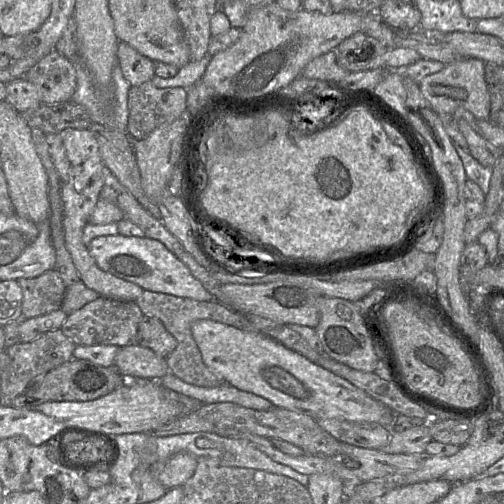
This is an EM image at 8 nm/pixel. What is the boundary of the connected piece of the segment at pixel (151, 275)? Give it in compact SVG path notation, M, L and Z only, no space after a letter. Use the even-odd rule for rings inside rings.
M120 234L114 236L99 236L94 238L87 248L101 270L108 272L117 278L135 283L143 290L171 294L197 301L213 300L213 295L192 275L189 268L158 240L147 237L123 236Z

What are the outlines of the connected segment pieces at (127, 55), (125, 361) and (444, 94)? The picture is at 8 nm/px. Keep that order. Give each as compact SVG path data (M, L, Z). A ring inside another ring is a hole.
M126 42L118 44L118 65L131 86L138 86L155 75L154 62Z
M138 344L123 346L115 357L114 367L125 377L158 380L171 373L166 358Z
M475 58L456 59L434 74L428 75L418 84L420 92L437 114L453 115L458 108L463 108L474 115L477 120L489 120L490 94L485 80L485 63Z

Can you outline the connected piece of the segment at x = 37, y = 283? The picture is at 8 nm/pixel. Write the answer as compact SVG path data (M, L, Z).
M55 269L17 281L23 294L22 318L42 316L61 308L67 287Z

